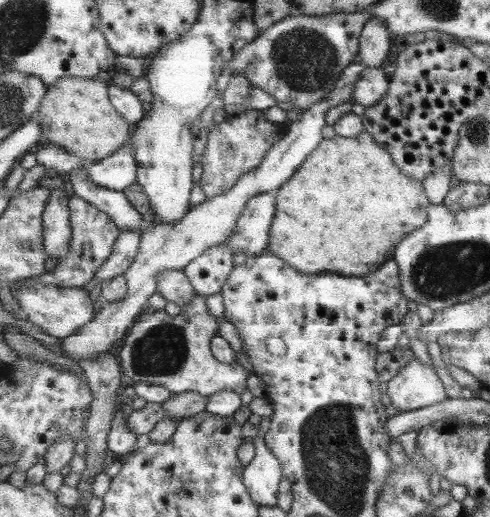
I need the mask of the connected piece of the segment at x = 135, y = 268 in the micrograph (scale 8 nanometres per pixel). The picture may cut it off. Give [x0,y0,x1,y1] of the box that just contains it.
[62,61,366,358]

